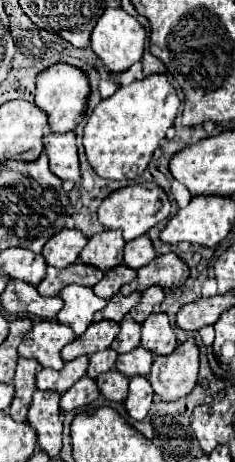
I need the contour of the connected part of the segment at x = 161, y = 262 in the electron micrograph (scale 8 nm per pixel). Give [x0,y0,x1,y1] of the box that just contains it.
[121,252,189,294]

